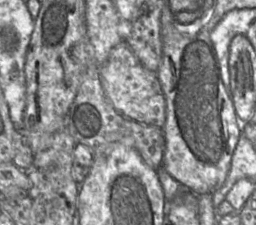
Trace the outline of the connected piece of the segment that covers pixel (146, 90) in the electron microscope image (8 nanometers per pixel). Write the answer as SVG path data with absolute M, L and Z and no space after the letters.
M126 43L112 48L106 62L99 68L99 76L105 95L117 112L145 125L163 127L166 103L156 72L145 68Z

